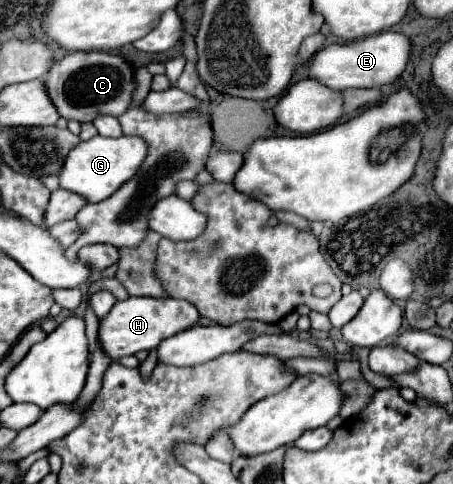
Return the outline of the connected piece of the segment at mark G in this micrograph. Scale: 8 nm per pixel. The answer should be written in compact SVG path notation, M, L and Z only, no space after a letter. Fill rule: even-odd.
M97 135L89 141L81 141L69 153L65 167L61 169L59 181L63 189L83 195L89 203L99 203L111 197L125 181L129 181L137 173L137 169L143 165L145 157L147 157L147 143L141 137L121 135L117 139L109 139L109 137Z

